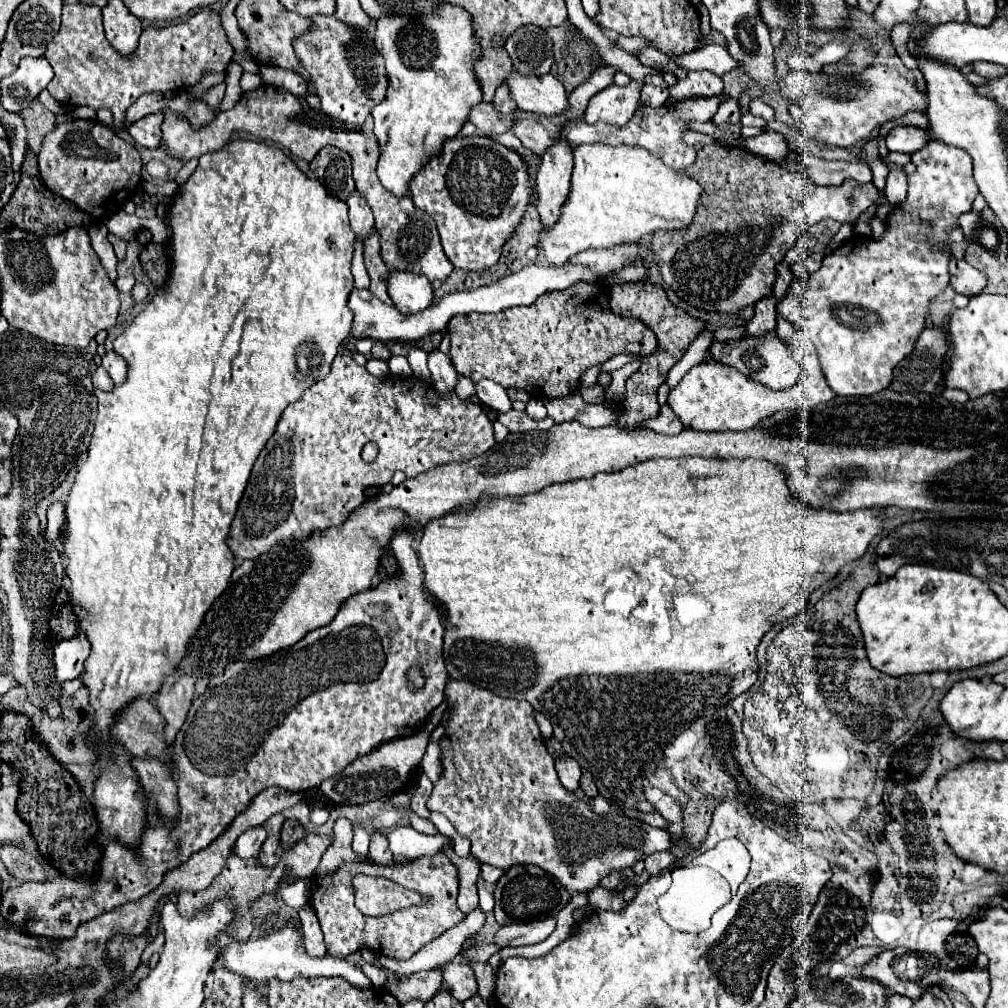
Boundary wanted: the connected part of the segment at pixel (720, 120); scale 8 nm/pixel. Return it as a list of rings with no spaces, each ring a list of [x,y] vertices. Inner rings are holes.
[[[727,97],[727,99],[719,105],[719,111],[715,113],[713,123],[715,123],[715,125],[723,125],[723,123],[739,123],[739,119],[741,119],[739,101],[733,99],[733,97]]]

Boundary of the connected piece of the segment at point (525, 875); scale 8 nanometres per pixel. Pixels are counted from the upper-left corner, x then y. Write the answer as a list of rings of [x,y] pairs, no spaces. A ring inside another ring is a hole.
[[[517,865],[505,871],[505,875],[495,885],[495,921],[499,925],[509,923],[529,923],[535,919],[555,917],[567,903],[569,893],[567,889],[553,877],[549,877],[545,871],[541,871],[535,865]]]

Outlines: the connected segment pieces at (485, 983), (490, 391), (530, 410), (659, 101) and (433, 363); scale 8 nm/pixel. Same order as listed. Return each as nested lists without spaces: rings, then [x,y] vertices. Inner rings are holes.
[[[471,963],[473,971],[477,973],[477,981],[479,981],[479,995],[487,1001],[493,997],[493,989],[495,989],[495,971],[487,965],[487,963]]]
[[[491,379],[477,381],[475,383],[475,395],[479,397],[481,403],[489,405],[491,409],[497,409],[499,413],[505,413],[505,411],[511,409],[511,401],[509,401],[505,389]]]
[[[531,399],[531,401],[527,403],[527,409],[525,409],[525,413],[527,413],[531,419],[537,419],[537,421],[547,417],[547,411],[545,411],[543,403],[541,403],[541,401],[537,401],[537,399]]]
[[[645,83],[643,89],[641,89],[641,101],[643,101],[645,105],[661,107],[661,105],[665,105],[667,99],[669,99],[669,89],[655,87],[655,85],[649,85],[649,83]]]
[[[433,349],[429,353],[429,371],[431,371],[431,381],[437,391],[445,393],[455,387],[457,371],[455,371],[451,359],[445,353],[441,353],[439,349]]]

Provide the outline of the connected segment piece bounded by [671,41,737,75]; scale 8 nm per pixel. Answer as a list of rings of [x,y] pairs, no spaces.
[[[709,41],[705,47],[697,49],[697,51],[691,51],[691,53],[685,53],[683,57],[671,57],[677,65],[681,67],[687,67],[687,71],[691,69],[709,69],[717,75],[723,75],[731,69],[735,69],[737,61],[733,61],[729,57],[729,53],[725,51],[723,45],[717,45],[715,41]]]

